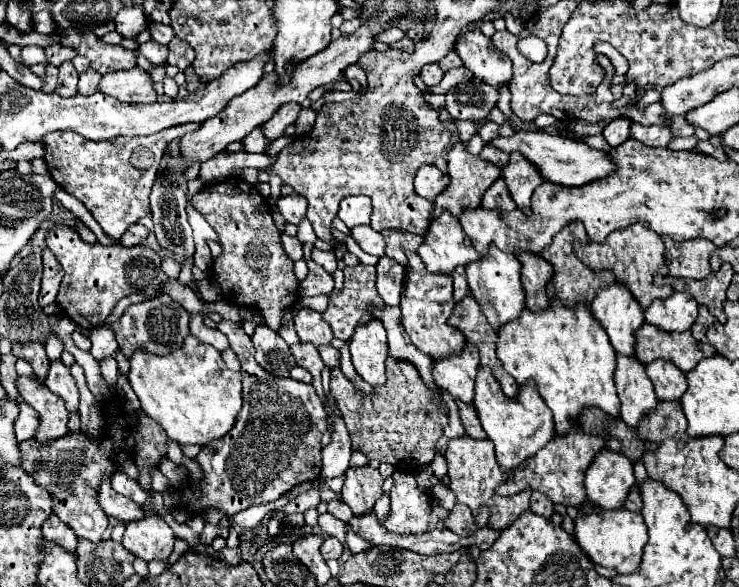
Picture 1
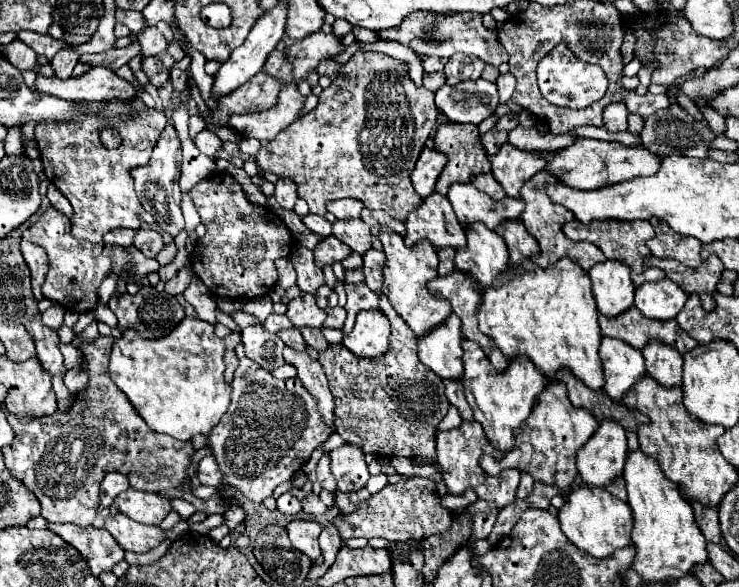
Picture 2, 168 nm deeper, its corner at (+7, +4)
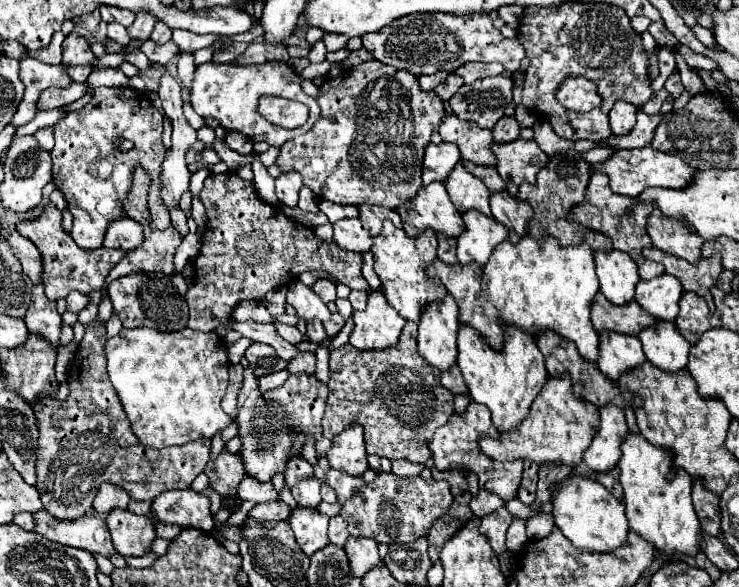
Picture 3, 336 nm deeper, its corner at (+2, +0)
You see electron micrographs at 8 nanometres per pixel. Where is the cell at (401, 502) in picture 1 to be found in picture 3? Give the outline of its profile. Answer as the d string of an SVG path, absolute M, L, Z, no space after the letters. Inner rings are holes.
M380 471L376 479L356 491L342 507L340 515L348 523L348 531L354 537L368 537L378 543L414 543L418 537L428 535L432 521L442 517L452 503L448 481L398 477L394 473Z

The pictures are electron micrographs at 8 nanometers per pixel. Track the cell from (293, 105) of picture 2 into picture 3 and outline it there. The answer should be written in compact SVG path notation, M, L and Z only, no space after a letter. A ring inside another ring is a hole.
M210 61L196 67L194 81L190 87L190 103L200 117L214 117L226 131L236 131L250 137L252 141L266 141L268 145L280 147L288 139L308 131L320 117L318 103L302 91L300 81L302 79L298 77L298 73L288 63L282 61L266 61L262 65L232 65L232 63L220 65ZM262 95L278 95L308 105L310 109L308 123L300 129L282 129L278 125L272 125L258 113L258 99Z

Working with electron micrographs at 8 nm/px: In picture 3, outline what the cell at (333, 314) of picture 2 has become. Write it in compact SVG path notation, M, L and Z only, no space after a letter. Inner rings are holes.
M334 313L334 315L324 323L324 329L326 329L326 335L328 335L328 337L336 337L342 327L344 327L344 319L340 317L340 313Z

